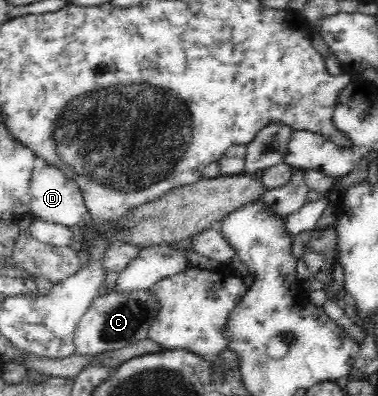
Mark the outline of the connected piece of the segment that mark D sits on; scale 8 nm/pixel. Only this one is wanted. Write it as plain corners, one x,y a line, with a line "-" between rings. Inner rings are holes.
35,168
31,175
30,193
33,217
71,228
82,225
86,206
81,189
57,168

